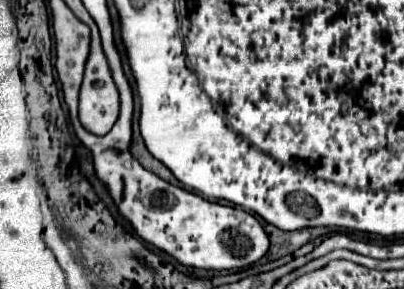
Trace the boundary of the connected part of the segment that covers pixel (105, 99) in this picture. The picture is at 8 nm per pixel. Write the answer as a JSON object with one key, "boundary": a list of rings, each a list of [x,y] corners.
{"boundary":[[[97,25],[91,27],[91,57],[87,61],[85,67],[85,79],[81,85],[81,97],[79,97],[79,119],[83,123],[83,127],[95,135],[107,135],[111,131],[111,127],[115,125],[117,117],[119,117],[119,89],[113,81],[107,57],[103,53],[101,47],[101,37],[99,37],[99,29]]]}

